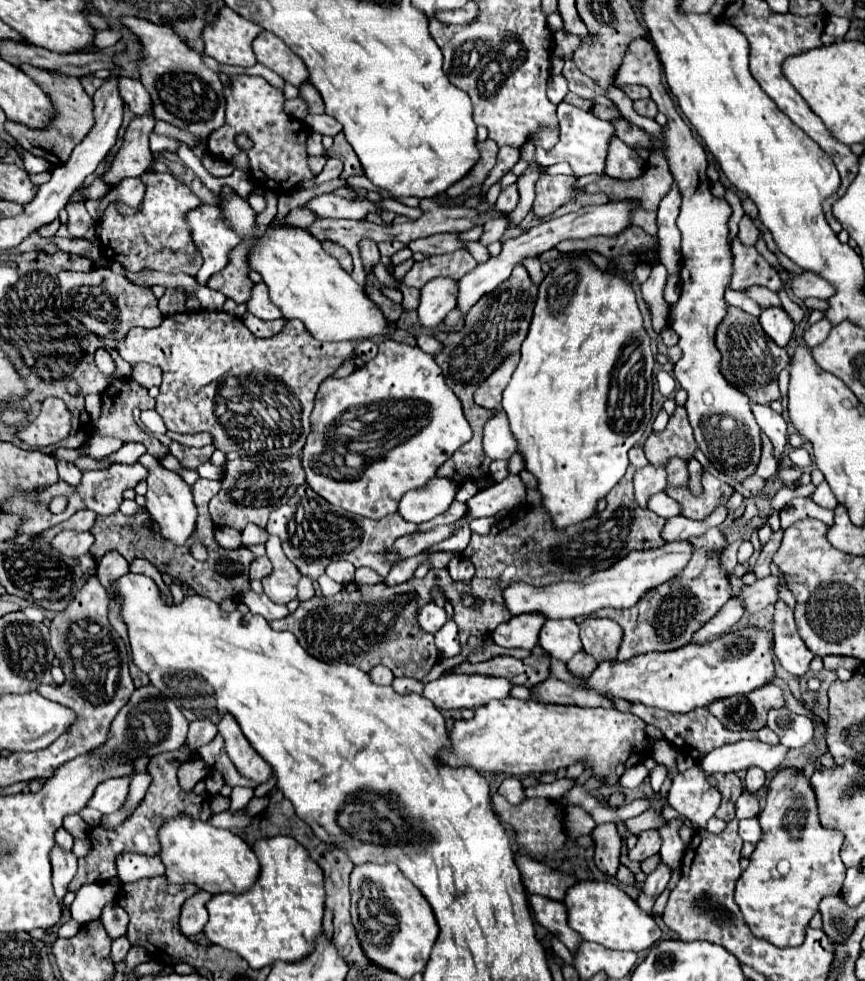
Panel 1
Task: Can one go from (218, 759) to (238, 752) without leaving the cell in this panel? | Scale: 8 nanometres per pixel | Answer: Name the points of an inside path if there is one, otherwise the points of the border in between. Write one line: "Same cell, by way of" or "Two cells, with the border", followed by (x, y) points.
Two cells, with the border (218, 734), (223, 736), (227, 755), (237, 768), (237, 771), (243, 777), (249, 778), (253, 783), (256, 783), (256, 786)

